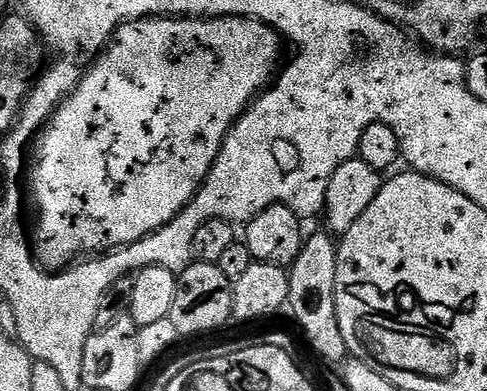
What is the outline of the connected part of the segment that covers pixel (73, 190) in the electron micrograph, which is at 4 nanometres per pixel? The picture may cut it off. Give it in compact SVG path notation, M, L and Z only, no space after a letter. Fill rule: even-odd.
M148 17L144 20L127 21L121 25L111 37L109 44L95 58L74 92L53 110L48 123L43 125L37 134L36 144L28 161L28 177L30 173L28 201L29 204L30 201L34 204L34 209L38 212L34 237L32 233L32 253L39 266L47 271L61 271L75 264L80 255L101 255L109 253L111 249L122 249L125 245L144 239L149 233L156 232L174 219L196 196L198 188L210 176L210 169L216 163L218 152L222 150L224 139L230 134L234 122L246 112L254 98L259 96L258 81L269 82L275 76L279 68L280 43L281 36L275 30L254 18ZM144 59L150 60L158 68L158 78L149 75L141 66Z

